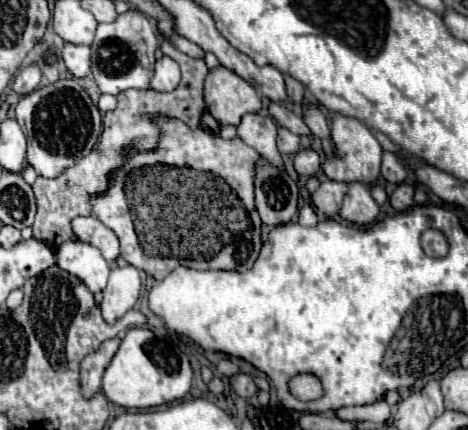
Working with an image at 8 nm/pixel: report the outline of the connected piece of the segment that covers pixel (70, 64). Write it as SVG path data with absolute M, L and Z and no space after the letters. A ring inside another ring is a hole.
M64 43L62 59L74 77L86 77L90 73L90 47Z

